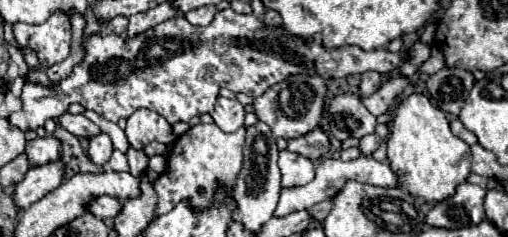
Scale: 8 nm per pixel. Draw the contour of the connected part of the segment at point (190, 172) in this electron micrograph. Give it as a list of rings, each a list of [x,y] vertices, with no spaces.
[[[214,122],[212,124],[196,124],[186,134],[182,134],[170,154],[168,154],[168,168],[160,174],[154,182],[154,190],[158,194],[158,214],[170,212],[180,200],[190,200],[194,208],[206,208],[214,200],[214,192],[218,184],[228,188],[234,186],[236,176],[242,168],[242,148],[244,148],[244,134],[246,128],[240,128],[232,134],[222,132]]]

